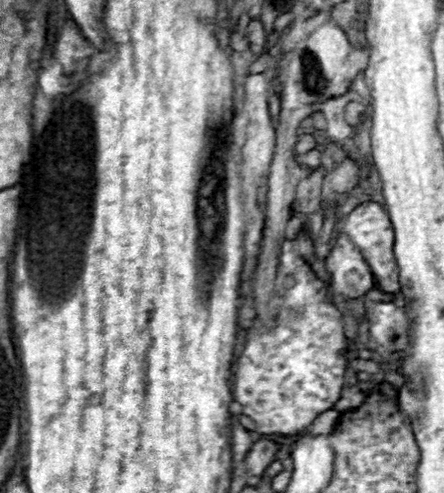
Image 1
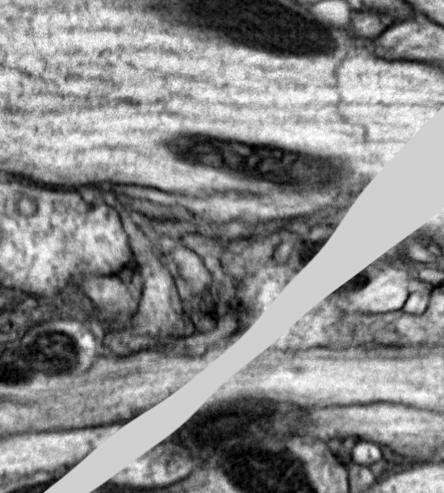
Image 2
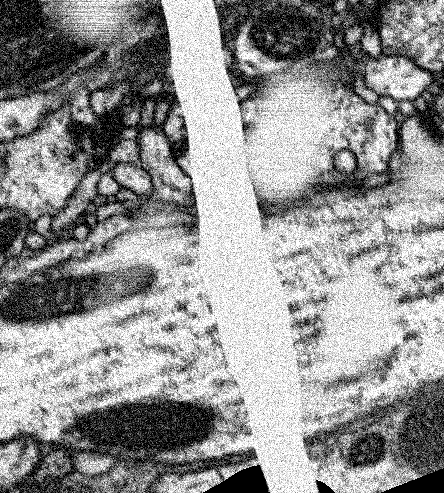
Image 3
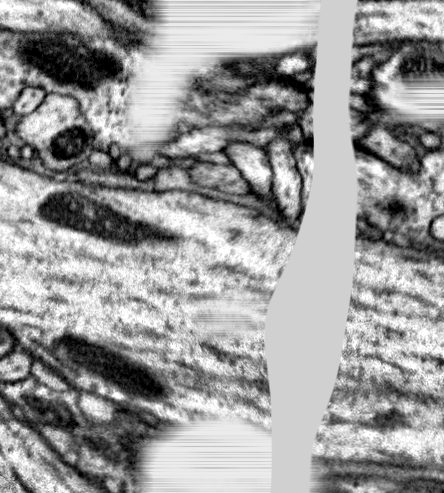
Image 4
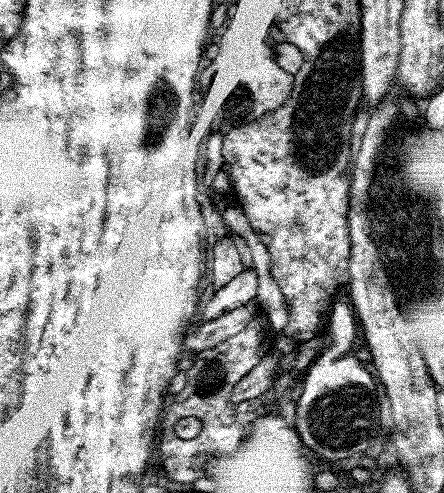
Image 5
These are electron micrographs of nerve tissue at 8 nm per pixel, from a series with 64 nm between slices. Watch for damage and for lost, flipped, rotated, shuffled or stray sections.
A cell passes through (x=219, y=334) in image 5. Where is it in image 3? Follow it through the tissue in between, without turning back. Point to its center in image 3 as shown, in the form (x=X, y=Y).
(x=156, y=154)

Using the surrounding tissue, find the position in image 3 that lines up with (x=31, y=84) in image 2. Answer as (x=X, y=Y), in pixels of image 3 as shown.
(x=385, y=276)

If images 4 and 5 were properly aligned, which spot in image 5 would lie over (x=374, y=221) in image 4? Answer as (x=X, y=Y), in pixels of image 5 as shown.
(x=196, y=366)

